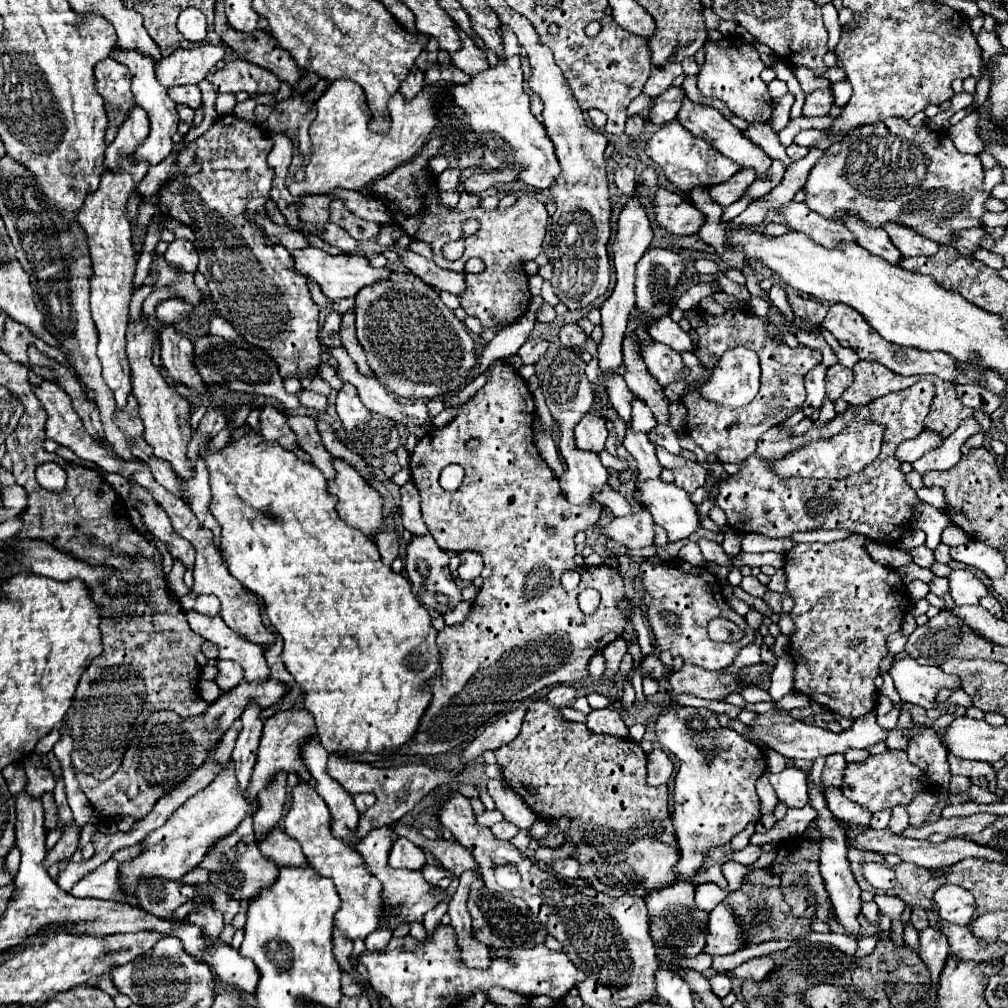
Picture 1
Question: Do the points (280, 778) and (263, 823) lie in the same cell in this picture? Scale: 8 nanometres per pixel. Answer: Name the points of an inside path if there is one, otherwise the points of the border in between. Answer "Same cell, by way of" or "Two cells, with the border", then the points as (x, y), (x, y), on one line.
Same cell, by way of (273, 801)

